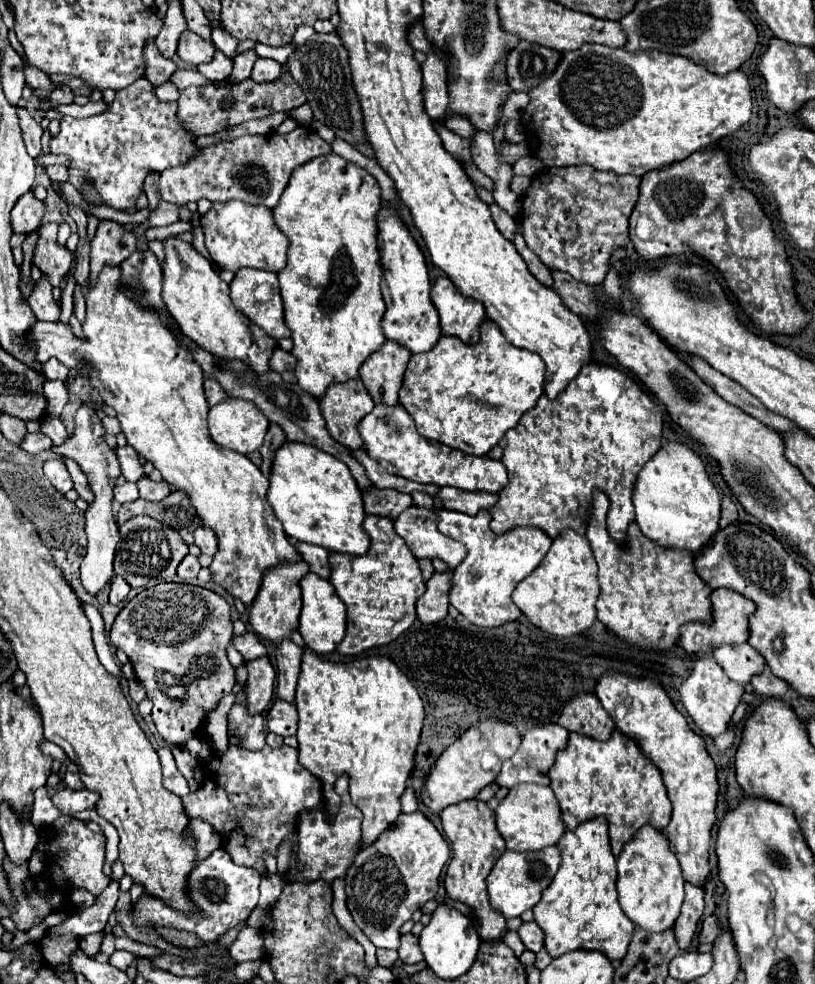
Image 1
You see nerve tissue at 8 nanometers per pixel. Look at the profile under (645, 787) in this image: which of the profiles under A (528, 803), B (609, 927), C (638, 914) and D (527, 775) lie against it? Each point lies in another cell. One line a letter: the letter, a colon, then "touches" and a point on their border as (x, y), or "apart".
A: touches (558, 806)
B: touches (608, 829)
C: touches (636, 832)
D: touches (555, 756)

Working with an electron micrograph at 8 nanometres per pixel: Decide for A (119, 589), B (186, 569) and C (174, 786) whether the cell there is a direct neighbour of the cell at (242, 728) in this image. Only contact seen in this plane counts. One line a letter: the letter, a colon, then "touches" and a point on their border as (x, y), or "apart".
A: apart
B: apart
C: apart

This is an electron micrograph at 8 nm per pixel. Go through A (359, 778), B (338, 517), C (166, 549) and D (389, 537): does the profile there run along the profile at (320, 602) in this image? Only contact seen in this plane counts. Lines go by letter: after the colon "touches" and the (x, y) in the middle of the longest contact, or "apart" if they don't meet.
A: touches (308, 645)
B: apart
C: apart
D: touches (345, 610)

